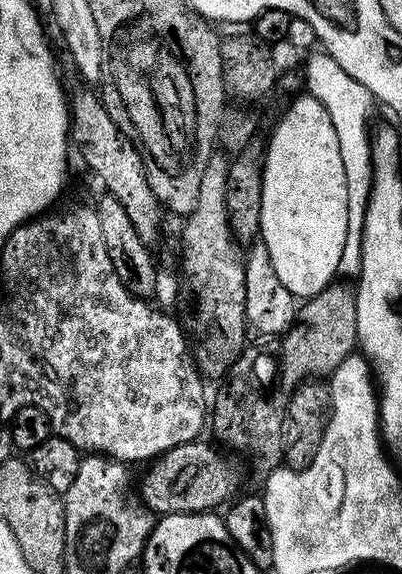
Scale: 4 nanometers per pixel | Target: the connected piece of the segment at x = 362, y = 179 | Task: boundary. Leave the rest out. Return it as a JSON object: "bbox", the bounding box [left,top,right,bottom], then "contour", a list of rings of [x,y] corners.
{"bbox":[303,50,374,275],"contour":[[[315,50],[305,62],[303,84],[308,94],[318,100],[329,112],[340,145],[341,162],[345,167],[345,182],[348,185],[348,219],[344,251],[341,252],[339,274],[358,275],[361,268],[361,244],[363,242],[363,216],[371,190],[371,130],[367,120],[371,114],[374,98],[367,88],[354,80],[326,51]]]}

